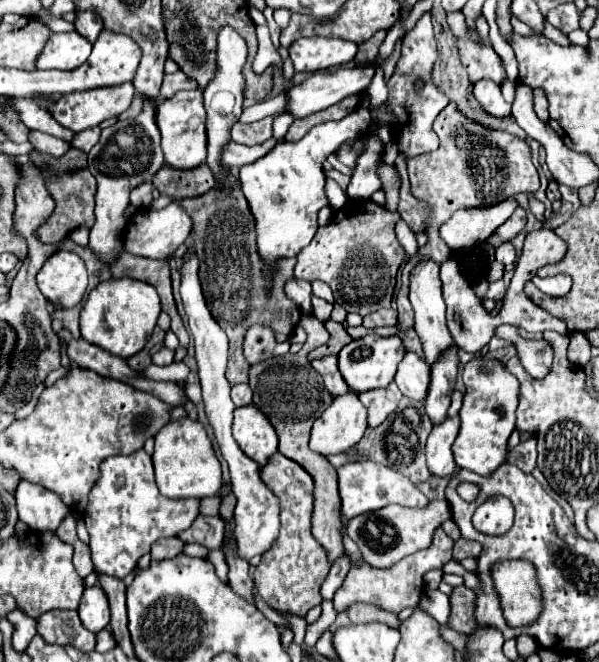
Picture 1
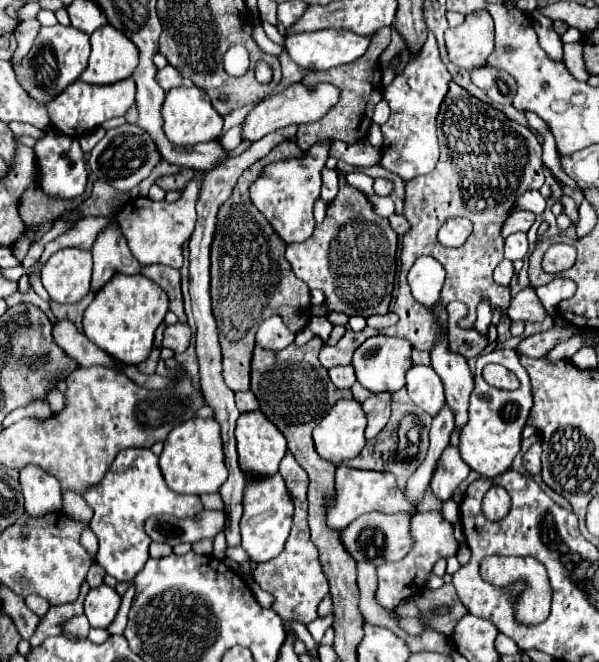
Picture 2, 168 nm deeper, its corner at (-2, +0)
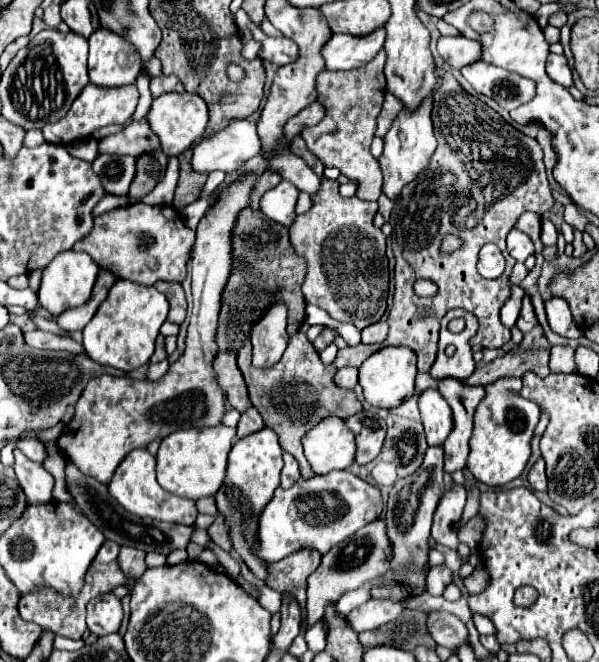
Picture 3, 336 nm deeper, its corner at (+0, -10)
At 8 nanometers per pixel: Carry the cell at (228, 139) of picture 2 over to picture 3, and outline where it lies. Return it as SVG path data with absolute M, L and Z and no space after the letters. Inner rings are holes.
M135 203L117 207L95 219L93 231L73 245L73 251L83 251L103 267L111 269L121 279L129 279L139 285L153 285L155 281L177 281L185 279L185 265L189 249L193 247L195 231L189 229L177 209L153 207Z

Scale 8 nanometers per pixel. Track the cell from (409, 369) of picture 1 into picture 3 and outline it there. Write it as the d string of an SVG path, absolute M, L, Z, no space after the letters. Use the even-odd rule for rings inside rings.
M427 389L419 395L419 411L421 411L427 443L441 445L453 429L451 407L437 389Z

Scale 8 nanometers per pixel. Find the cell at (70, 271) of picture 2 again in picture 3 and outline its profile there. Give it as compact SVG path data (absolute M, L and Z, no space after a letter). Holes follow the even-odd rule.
M77 251L59 253L43 269L43 279L41 279L41 287L39 287L39 303L41 303L41 307L47 309L53 317L57 317L67 309L83 305L91 295L91 287L95 283L97 273L99 273L99 267L87 253L77 253Z

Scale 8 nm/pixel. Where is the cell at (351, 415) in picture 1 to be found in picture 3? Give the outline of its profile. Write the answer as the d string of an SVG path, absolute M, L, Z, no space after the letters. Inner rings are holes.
M327 417L313 427L305 439L305 457L317 475L333 469L347 469L355 461L355 435L345 427L343 419Z

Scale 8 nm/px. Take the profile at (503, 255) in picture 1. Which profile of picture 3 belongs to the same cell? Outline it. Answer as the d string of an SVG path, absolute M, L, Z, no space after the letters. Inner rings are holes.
M513 229L507 235L507 251L517 263L523 263L529 255L533 255L533 241L519 229Z

